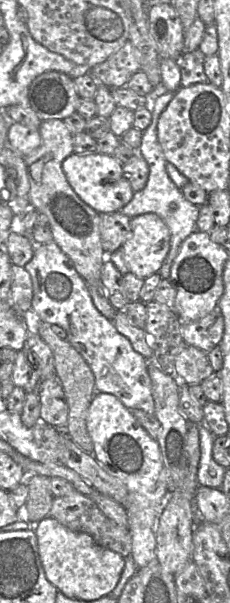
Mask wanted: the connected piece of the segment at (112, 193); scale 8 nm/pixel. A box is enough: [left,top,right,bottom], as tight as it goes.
[62,153,134,214]

